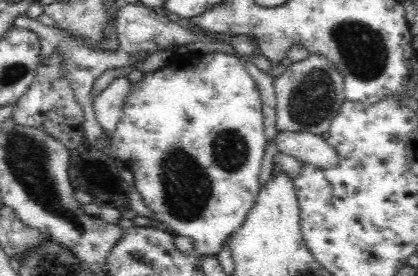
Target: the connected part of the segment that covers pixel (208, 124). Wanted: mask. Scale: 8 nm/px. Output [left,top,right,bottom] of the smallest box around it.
[112,51,267,257]

